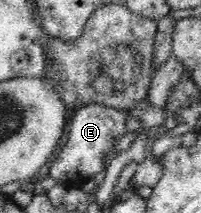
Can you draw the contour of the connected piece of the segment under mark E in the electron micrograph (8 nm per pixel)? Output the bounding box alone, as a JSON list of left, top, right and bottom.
[48,104,127,187]

